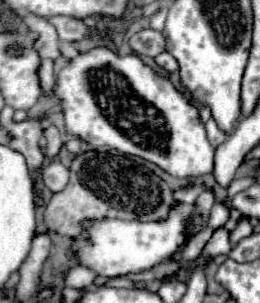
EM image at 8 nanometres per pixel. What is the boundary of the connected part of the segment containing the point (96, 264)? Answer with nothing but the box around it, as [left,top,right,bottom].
[75,205,193,277]

